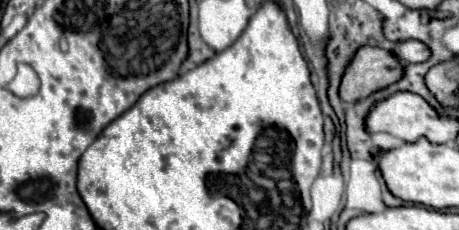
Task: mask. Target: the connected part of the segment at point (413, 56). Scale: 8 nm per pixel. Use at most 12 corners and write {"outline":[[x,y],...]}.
{"outline":[[420,40],[400,42],[394,50],[402,62],[426,62],[432,52]]}

